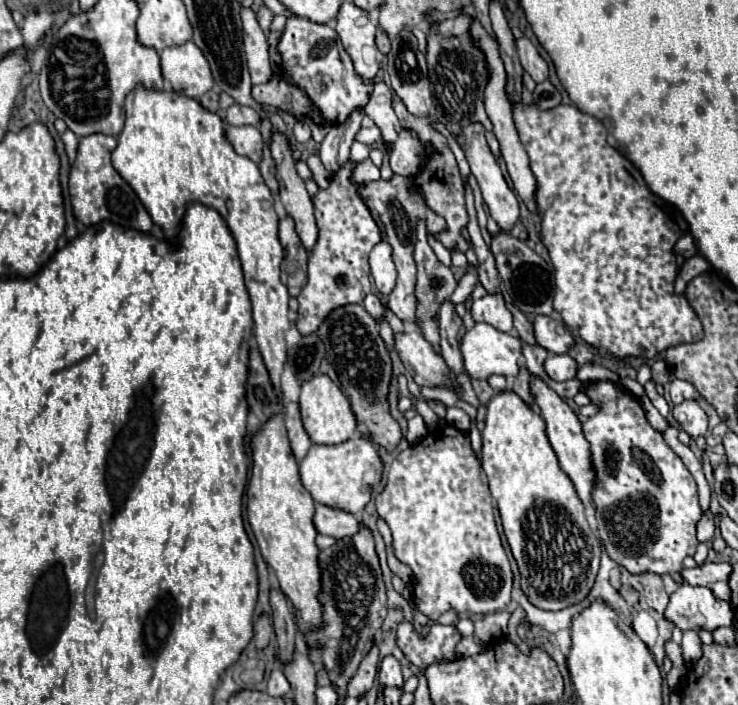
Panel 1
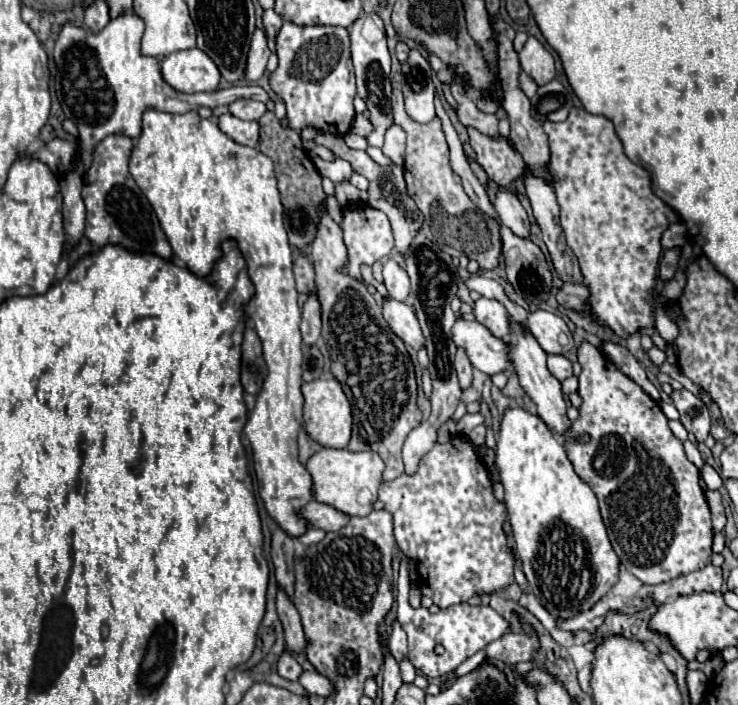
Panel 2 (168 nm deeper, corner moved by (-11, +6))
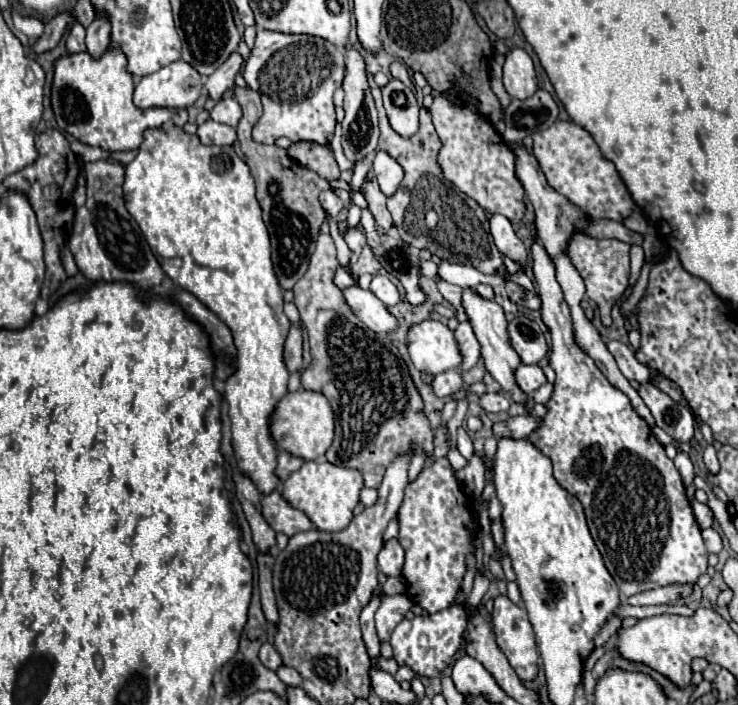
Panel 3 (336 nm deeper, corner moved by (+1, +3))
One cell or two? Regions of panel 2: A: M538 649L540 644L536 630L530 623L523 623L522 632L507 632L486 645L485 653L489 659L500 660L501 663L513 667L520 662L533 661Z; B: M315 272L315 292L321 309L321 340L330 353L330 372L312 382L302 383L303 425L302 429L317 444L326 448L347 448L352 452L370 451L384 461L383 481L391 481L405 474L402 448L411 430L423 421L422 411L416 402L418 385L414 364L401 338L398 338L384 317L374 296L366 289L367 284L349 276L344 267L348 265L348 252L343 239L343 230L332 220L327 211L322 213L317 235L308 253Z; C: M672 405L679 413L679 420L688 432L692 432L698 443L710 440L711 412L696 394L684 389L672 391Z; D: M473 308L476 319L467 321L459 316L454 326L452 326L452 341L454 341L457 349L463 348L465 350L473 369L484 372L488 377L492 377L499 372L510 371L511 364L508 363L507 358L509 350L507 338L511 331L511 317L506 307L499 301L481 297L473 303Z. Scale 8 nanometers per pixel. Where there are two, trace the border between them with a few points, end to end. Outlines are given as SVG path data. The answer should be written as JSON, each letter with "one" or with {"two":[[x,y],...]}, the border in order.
{"A":"one","B":{"two":[[327,375],[340,385],[349,403],[352,422],[347,447]]},"C":"one","D":{"two":[[475,319],[493,335],[506,341]]}}

